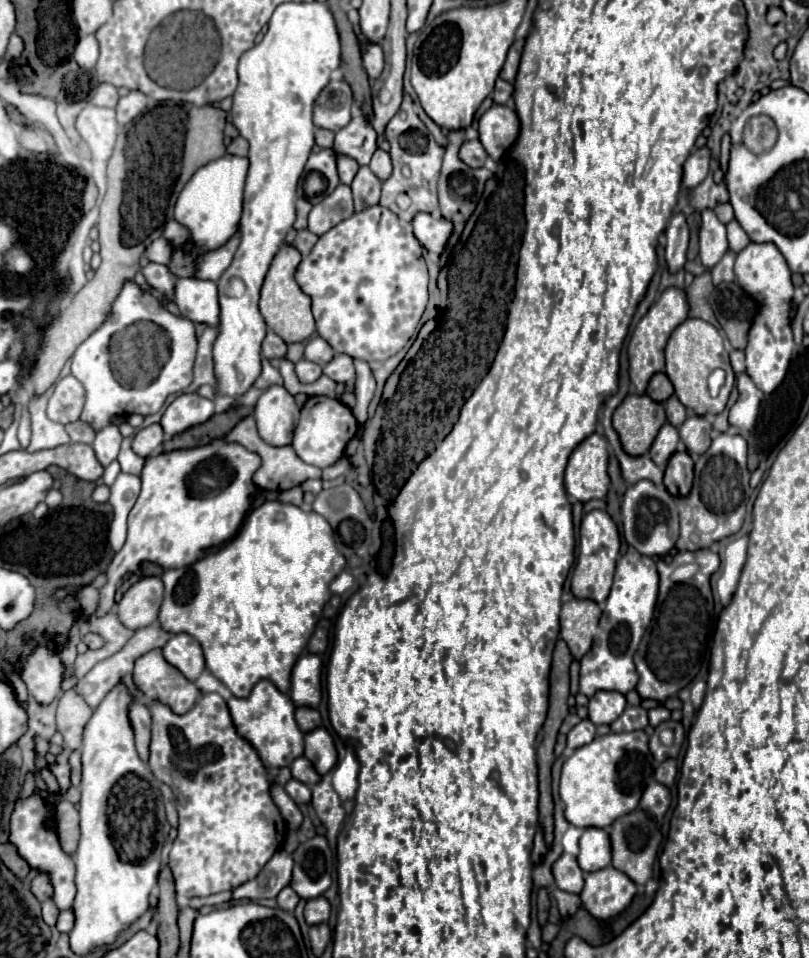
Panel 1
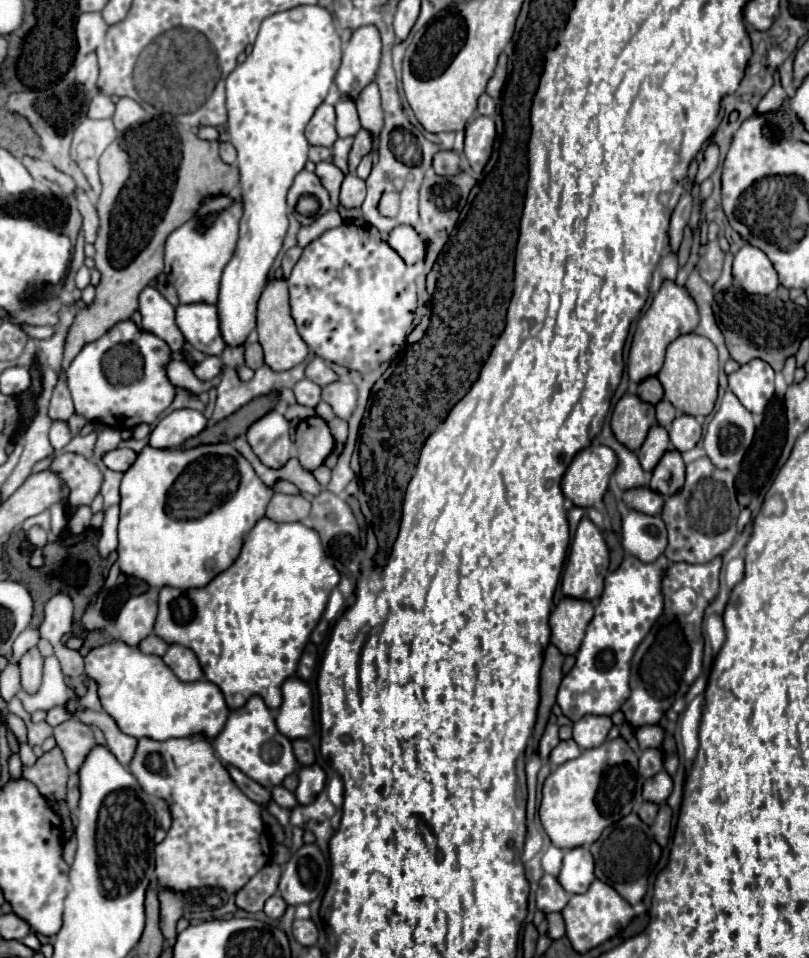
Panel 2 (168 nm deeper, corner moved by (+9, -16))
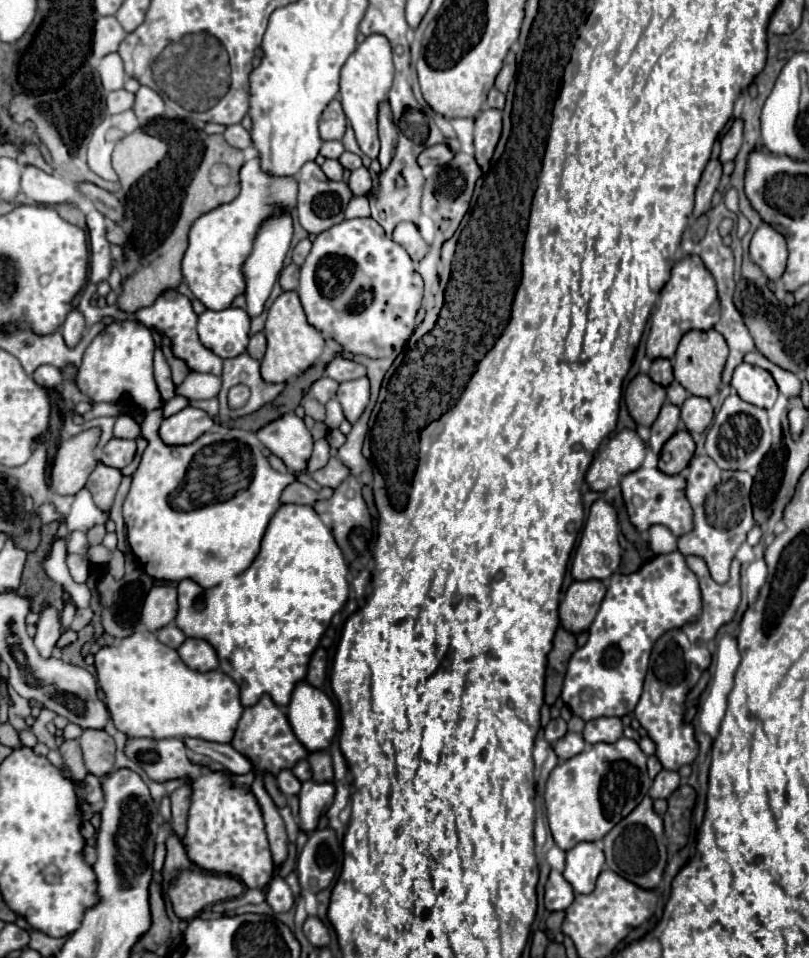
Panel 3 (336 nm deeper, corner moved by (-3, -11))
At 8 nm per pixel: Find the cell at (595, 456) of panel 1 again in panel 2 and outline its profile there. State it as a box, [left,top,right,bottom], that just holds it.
[563,444,617,506]

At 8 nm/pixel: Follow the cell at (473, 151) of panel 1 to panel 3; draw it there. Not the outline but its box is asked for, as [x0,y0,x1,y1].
[419,143,453,167]

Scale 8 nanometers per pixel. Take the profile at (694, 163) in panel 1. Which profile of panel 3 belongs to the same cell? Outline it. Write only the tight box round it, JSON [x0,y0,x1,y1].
[719,119,743,163]

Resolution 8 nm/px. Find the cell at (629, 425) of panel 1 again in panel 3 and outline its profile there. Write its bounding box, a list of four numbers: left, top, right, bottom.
[625,373,665,427]

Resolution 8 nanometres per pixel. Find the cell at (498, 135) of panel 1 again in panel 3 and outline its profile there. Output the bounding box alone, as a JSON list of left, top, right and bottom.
[475,109,501,173]

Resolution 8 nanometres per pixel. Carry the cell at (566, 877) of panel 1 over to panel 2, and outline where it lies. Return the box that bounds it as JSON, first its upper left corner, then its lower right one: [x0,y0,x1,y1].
[537,874,569,914]

